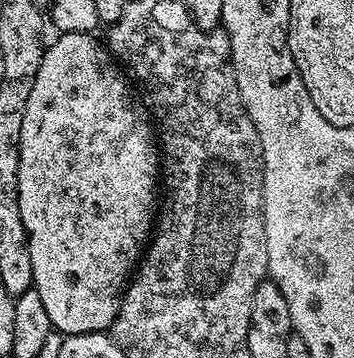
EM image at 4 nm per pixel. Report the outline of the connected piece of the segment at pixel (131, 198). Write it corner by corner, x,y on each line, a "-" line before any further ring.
62,33
55,37
54,46
52,41
40,65
40,71
37,72
37,81
32,83
32,95
29,96
28,111
25,112
24,127
18,144
18,202
30,240
34,276
32,287
48,310
51,326
62,335
100,333
109,330
117,319
126,286
130,284
132,274
137,270
156,229
156,214
160,209
160,141
147,106
130,94
123,66
99,38
99,42
97,41
97,36
89,33

